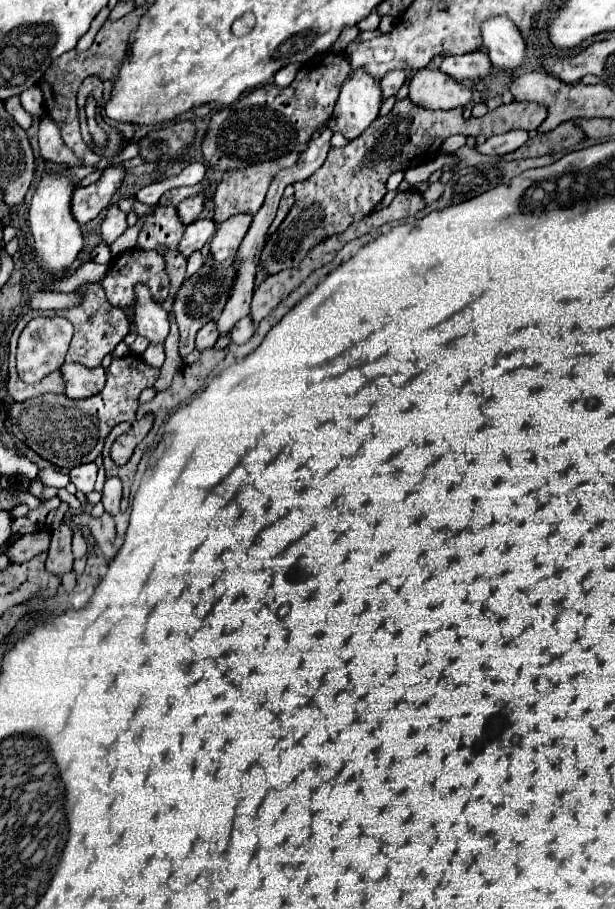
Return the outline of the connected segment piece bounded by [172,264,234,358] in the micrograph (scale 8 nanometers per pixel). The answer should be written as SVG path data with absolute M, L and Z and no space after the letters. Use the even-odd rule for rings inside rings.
M224 264L224 268L216 268L216 270L210 270L210 272L196 272L194 276L184 280L182 288L176 294L174 308L172 308L174 318L178 322L178 328L180 328L180 356L182 358L186 358L194 350L196 332L204 324L208 324L212 320L218 320L218 316L220 316L220 312L222 312L222 308L228 300L232 280L234 280L232 264Z

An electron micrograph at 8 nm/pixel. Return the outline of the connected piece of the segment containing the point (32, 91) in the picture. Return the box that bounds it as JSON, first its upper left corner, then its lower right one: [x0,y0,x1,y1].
[20,84,44,118]

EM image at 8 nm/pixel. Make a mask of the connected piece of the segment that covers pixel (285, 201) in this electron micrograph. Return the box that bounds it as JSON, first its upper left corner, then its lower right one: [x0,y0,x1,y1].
[270,198,294,234]

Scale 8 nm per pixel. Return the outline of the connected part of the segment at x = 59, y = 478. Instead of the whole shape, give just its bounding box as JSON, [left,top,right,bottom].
[40,468,70,488]

